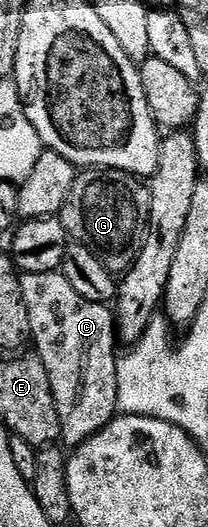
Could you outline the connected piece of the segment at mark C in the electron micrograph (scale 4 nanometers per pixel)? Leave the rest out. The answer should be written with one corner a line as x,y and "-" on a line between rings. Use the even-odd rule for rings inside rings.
59,270
43,274
26,272
21,277
21,285
27,314
31,314
31,344
32,347
37,347
34,348
35,355
43,362
47,378
51,378
51,394
59,410
60,443
66,449
72,450
80,446
89,436
106,428
119,412
117,406
119,338
115,333
115,312
108,304
87,302
87,298
77,293
71,287
71,282
67,282
67,278

